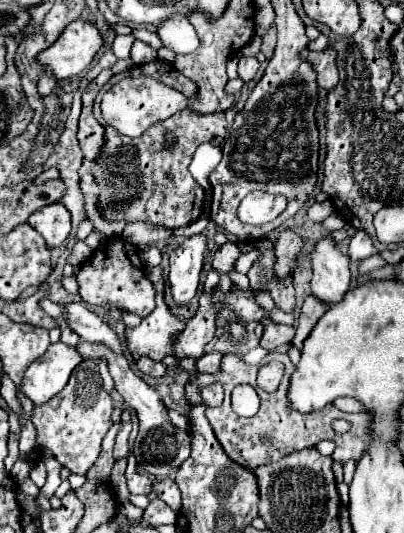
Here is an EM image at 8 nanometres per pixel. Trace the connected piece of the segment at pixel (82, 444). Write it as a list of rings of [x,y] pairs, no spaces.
[[[83,360],[71,374],[67,386],[49,402],[33,408],[33,424],[37,428],[39,446],[45,446],[63,468],[73,474],[85,474],[101,452],[101,440],[111,428],[113,400],[103,390],[103,380],[95,360]]]

